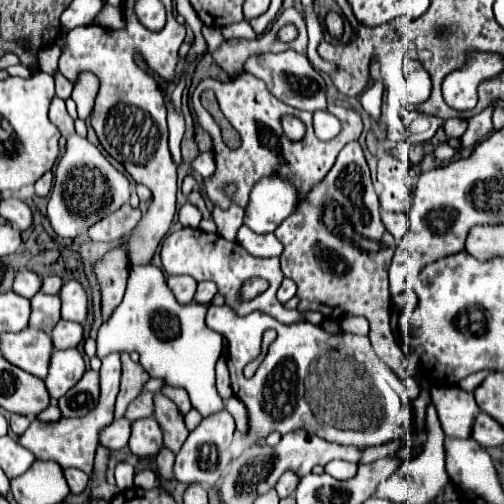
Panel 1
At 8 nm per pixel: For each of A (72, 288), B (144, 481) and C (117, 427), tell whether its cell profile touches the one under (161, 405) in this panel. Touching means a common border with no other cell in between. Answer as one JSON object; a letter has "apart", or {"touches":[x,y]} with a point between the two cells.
{"A":"apart","B":"apart","C":"apart"}

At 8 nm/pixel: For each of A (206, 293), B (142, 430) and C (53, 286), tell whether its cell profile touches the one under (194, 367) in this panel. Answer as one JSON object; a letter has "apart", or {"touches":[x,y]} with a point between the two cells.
{"A":{"touches":[199,303]},"B":"apart","C":"apart"}

